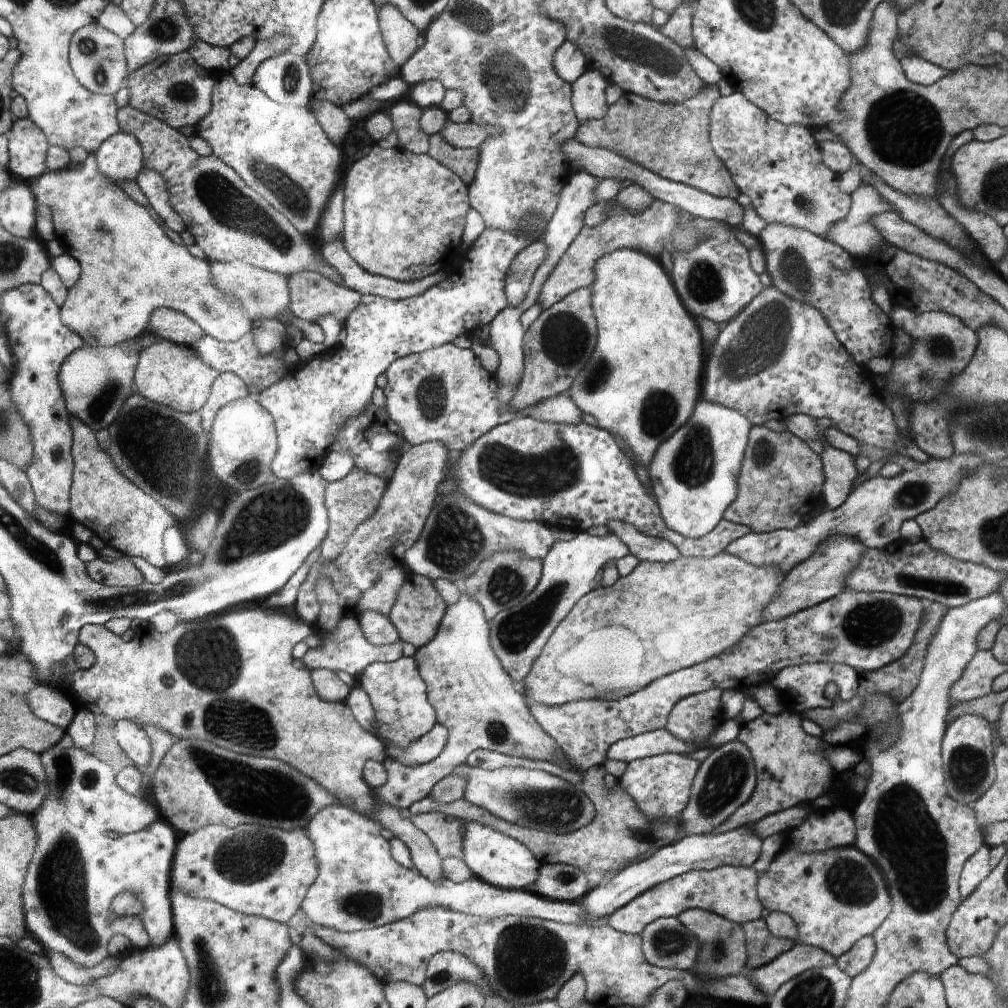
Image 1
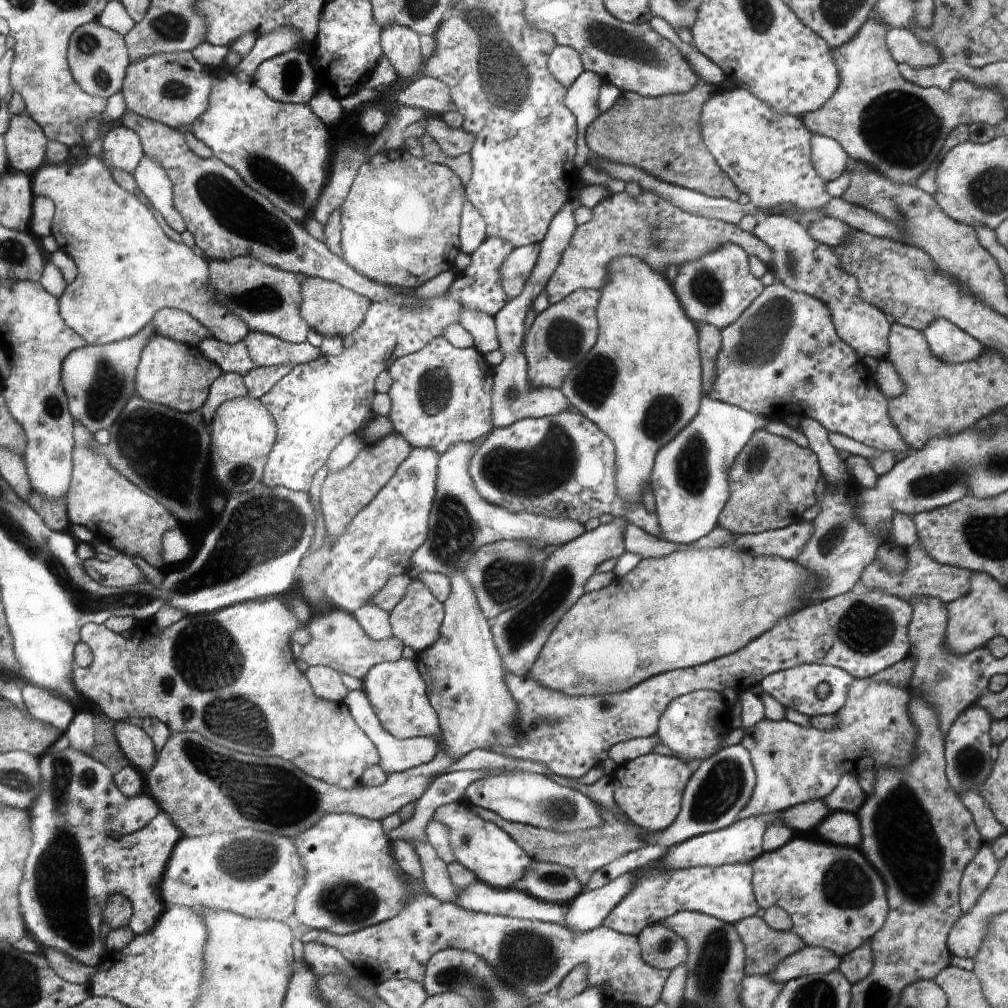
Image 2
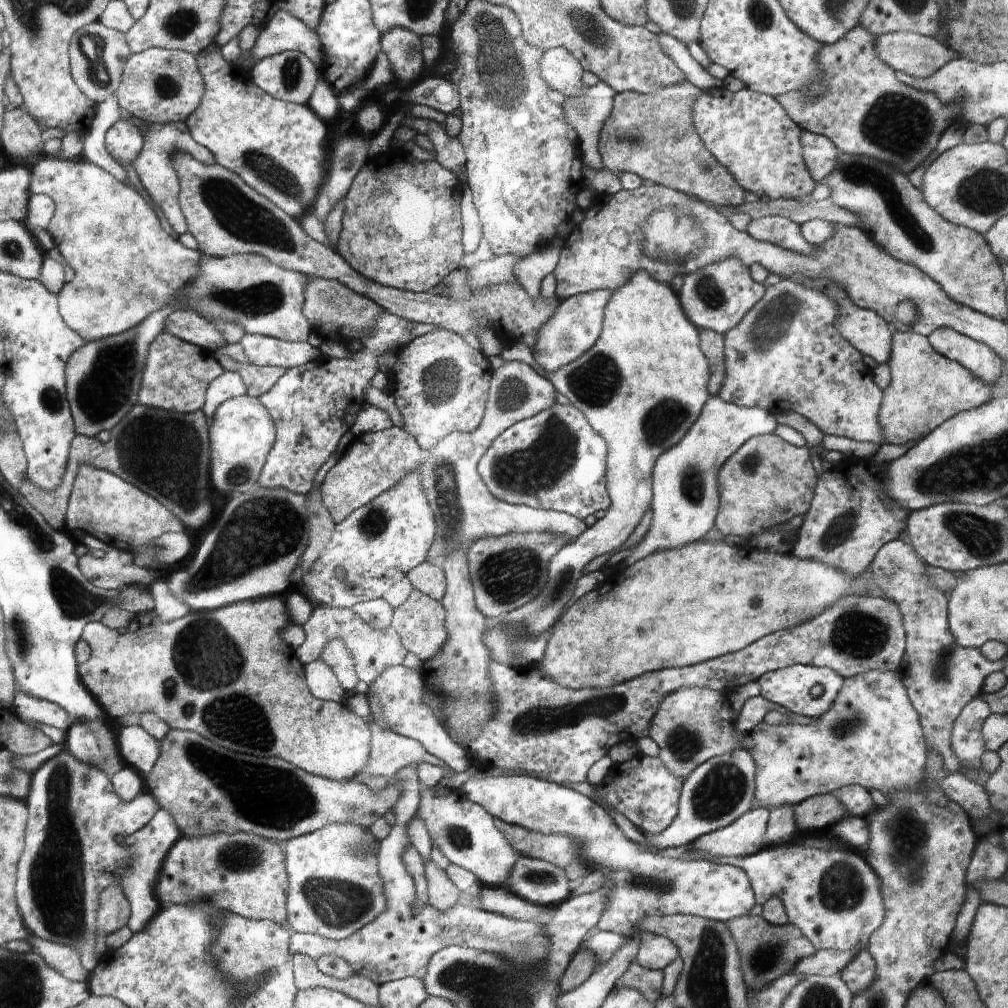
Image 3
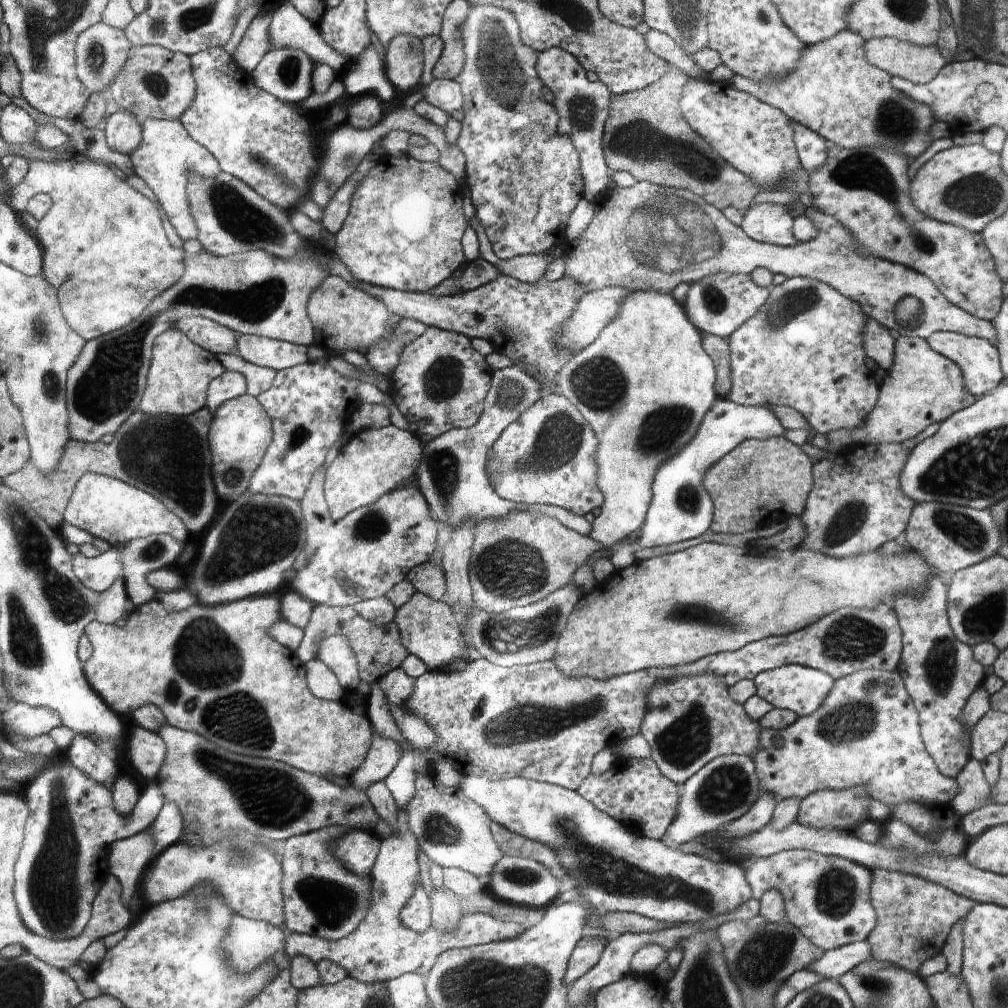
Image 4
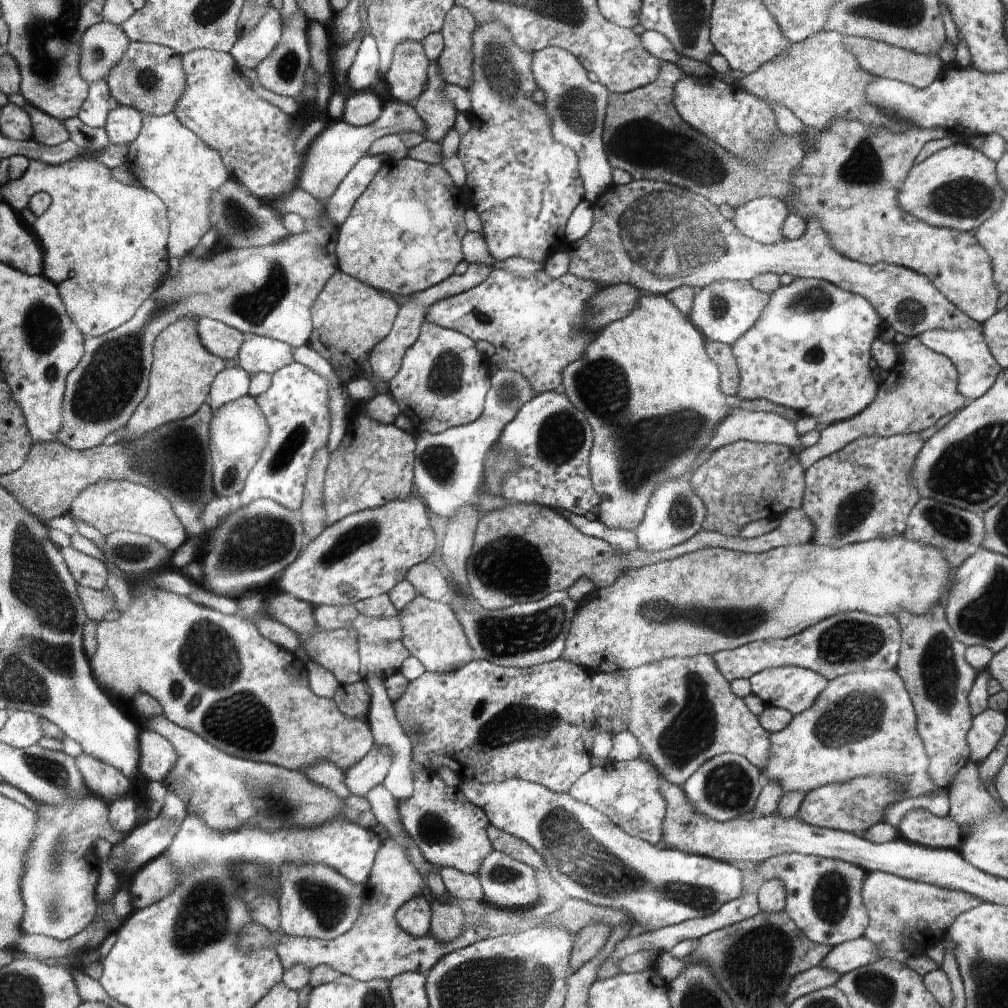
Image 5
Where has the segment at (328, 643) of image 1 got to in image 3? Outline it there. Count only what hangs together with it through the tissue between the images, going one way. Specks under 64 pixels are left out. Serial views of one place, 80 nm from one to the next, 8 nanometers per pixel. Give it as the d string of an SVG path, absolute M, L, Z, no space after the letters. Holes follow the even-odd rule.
M322 605L312 611L312 616L303 624L303 629L305 640L296 649L298 660L302 664L320 659L328 642L340 639L352 657L356 676L368 685L385 666L402 663L406 654L400 637L391 626L385 631L370 628L352 609Z

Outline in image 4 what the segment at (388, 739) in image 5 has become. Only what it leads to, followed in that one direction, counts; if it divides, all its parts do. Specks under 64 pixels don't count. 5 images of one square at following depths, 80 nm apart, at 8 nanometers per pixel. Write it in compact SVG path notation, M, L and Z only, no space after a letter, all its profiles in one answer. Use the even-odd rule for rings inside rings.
M378 681L370 684L372 690L365 697L366 716L370 718L374 727L374 734L392 738L404 746L404 752L398 760L398 765L391 775L383 782L392 794L396 806L398 806L398 822L391 831L384 831L381 837L378 859L371 869L370 880L374 883L371 892L371 909L366 919L356 928L355 932L338 941L328 941L316 936L308 936L297 933L286 933L286 956L291 959L296 956L304 956L317 965L321 960L330 960L346 970L347 975L362 983L387 983L399 978L405 973L413 973L426 977L430 968L434 965L436 958L445 951L496 943L496 940L512 940L524 932L524 926L516 926L512 922L500 922L494 920L490 914L482 912L466 912L460 920L456 932L442 932L440 928L428 928L426 932L416 932L415 929L404 926L401 920L402 908L407 904L414 888L420 879L420 865L417 862L417 840L410 832L407 807L410 800L414 798L416 778L418 776L419 755L415 753L412 744L400 734L396 722L390 712L386 694L378 687Z

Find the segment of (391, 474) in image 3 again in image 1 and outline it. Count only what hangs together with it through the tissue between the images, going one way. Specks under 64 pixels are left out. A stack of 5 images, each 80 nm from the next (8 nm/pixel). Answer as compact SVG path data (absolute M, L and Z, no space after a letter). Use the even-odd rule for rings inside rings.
M354 467L352 472L345 476L344 479L327 483L325 489L325 503L332 504L332 536L327 536L320 546L319 557L322 560L334 562L340 554L345 542L350 538L353 530L362 524L364 521L372 518L379 508L379 503L385 495L387 490L387 483L385 479L379 476L364 472L359 468Z

